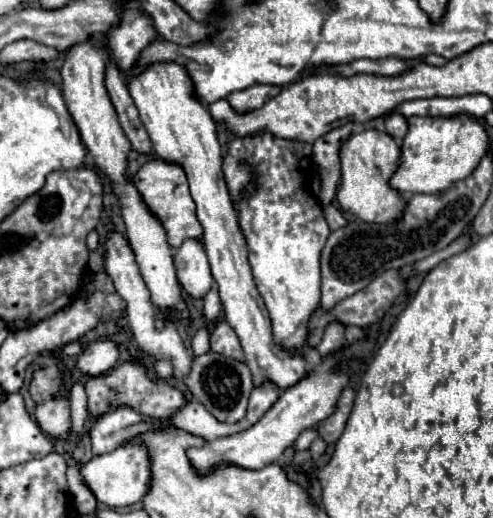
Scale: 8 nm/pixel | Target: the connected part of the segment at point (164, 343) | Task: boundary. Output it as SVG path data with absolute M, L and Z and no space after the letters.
M109 230L107 234L107 240L105 240L105 272L111 276L113 284L115 284L115 290L121 294L121 298L127 302L127 320L129 320L129 326L131 326L131 332L139 344L139 348L155 358L167 358L173 362L173 368L175 368L175 376L185 376L189 372L189 362L191 362L191 356L189 356L189 350L183 342L183 338L179 336L177 332L177 326L175 324L165 324L163 330L157 330L153 320L155 318L163 318L151 304L151 298L149 298L149 290L139 274L139 268L137 268L137 262L135 262L135 256L133 256L133 250L129 248L127 240L123 238L123 234L119 234L117 230Z

